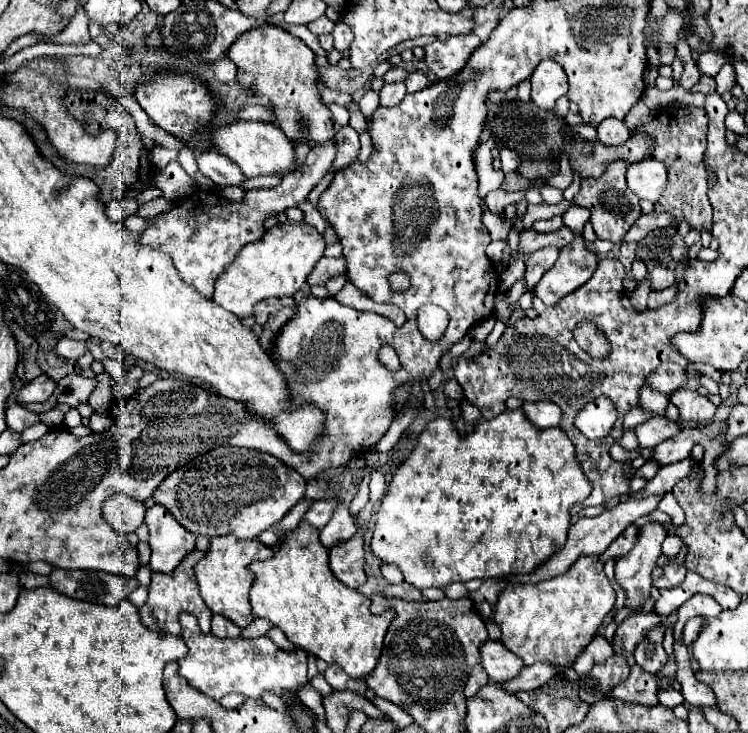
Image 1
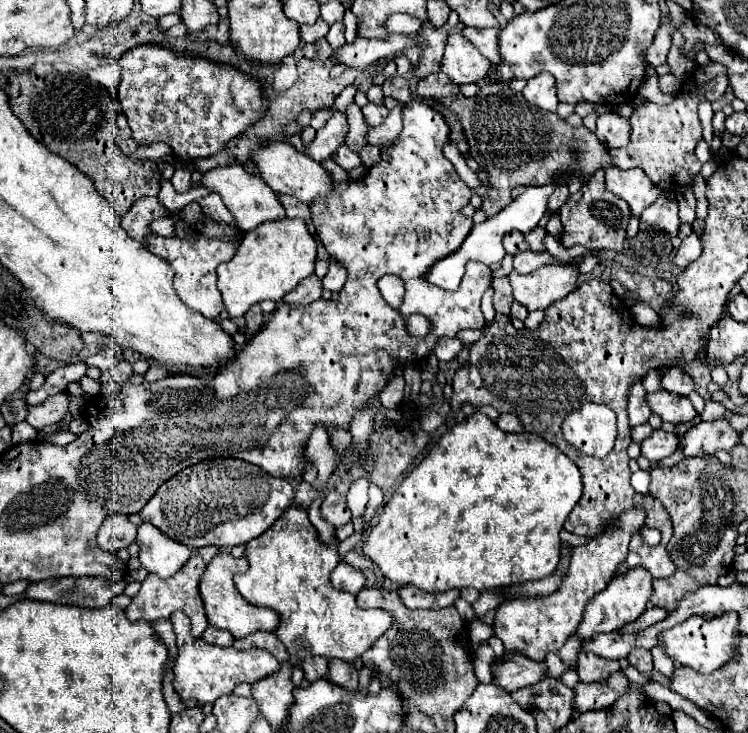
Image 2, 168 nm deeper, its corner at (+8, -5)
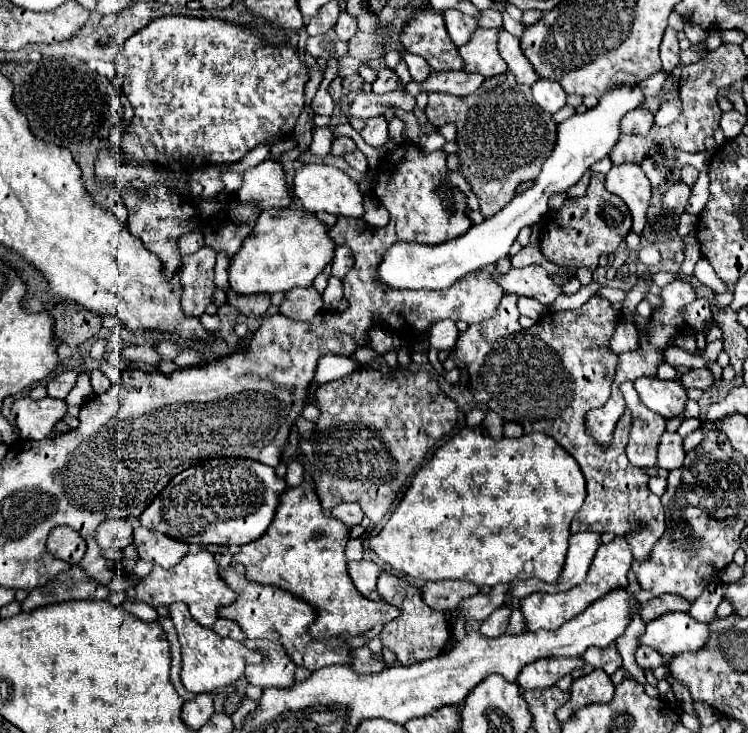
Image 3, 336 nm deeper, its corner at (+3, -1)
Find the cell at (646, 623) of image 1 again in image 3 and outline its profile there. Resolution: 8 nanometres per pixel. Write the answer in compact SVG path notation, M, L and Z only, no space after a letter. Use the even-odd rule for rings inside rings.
M657 596L649 602L643 604L641 608L641 618L643 622L649 622L665 612L689 612L689 602L687 600L681 600L681 596Z

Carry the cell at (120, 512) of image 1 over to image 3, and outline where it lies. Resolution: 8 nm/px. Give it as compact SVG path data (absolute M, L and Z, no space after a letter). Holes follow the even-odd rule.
M105 520L103 524L99 524L95 540L103 550L105 548L123 550L133 542L133 528L129 526L127 520Z

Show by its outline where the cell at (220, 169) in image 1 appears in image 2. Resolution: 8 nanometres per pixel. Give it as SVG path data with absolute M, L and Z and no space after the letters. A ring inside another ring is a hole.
M230 164L230 166L224 166L224 168L212 168L212 170L202 174L202 182L200 184L204 188L208 188L208 190L212 190L212 192L222 196L222 202L234 214L238 226L244 232L256 228L262 222L282 220L286 216L284 206L280 204L278 196L268 188L268 184L264 184L264 180L260 176L254 176L252 172L248 172L240 164Z

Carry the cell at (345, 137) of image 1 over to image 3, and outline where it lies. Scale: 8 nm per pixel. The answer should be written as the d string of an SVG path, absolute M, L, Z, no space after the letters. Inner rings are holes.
M353 150L353 152L345 154L343 158L349 162L351 168L355 168L359 172L367 172L367 158L365 158L365 154L361 150Z

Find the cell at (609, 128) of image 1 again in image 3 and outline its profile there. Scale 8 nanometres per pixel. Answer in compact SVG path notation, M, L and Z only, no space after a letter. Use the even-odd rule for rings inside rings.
M637 108L625 114L621 120L621 134L637 134L637 136L647 136L647 132L653 126L653 112L645 108Z

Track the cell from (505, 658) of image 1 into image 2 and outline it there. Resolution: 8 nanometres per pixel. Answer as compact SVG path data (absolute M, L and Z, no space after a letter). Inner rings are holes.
M520 654L510 656L508 660L500 660L500 668L492 668L494 682L506 692L536 684L544 678L544 674L546 674L544 662L532 662Z

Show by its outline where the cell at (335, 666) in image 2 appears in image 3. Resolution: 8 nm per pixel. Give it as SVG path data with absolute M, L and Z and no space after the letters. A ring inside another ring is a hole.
M363 646L363 648L357 648L353 652L353 670L359 672L359 674L373 674L373 672L383 672L385 670L385 660L383 656L375 656L369 646Z

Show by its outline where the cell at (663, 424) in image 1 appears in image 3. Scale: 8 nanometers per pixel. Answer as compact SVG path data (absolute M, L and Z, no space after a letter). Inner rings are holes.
M665 432L661 436L661 444L659 444L657 466L663 470L673 470L673 468L681 468L683 460L685 460L685 450L683 450L681 436L677 432L675 434Z

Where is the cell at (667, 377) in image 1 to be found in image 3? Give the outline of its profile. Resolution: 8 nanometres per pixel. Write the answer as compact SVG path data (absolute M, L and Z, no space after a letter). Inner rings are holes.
M701 368L701 370L687 370L681 376L681 384L685 390L689 388L699 388L699 390L711 390L715 384L713 372L709 368Z

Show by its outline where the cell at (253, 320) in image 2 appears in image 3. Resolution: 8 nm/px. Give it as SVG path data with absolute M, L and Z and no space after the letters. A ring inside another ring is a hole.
M233 290L227 294L227 304L237 308L245 316L263 316L267 308L271 306L271 296L269 294L251 294L251 296L241 296Z

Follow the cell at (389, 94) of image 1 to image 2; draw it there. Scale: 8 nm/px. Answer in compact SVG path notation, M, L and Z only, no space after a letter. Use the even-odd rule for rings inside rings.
M368 102L362 108L362 112L364 112L364 118L370 126L378 126L388 116L388 108L384 104L372 104L372 102Z

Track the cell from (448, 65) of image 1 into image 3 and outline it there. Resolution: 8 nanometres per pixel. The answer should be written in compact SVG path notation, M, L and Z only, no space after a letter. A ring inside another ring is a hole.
M477 28L471 42L459 48L465 60L465 72L477 72L485 78L491 78L507 70L507 64L497 50L497 36L499 30Z

